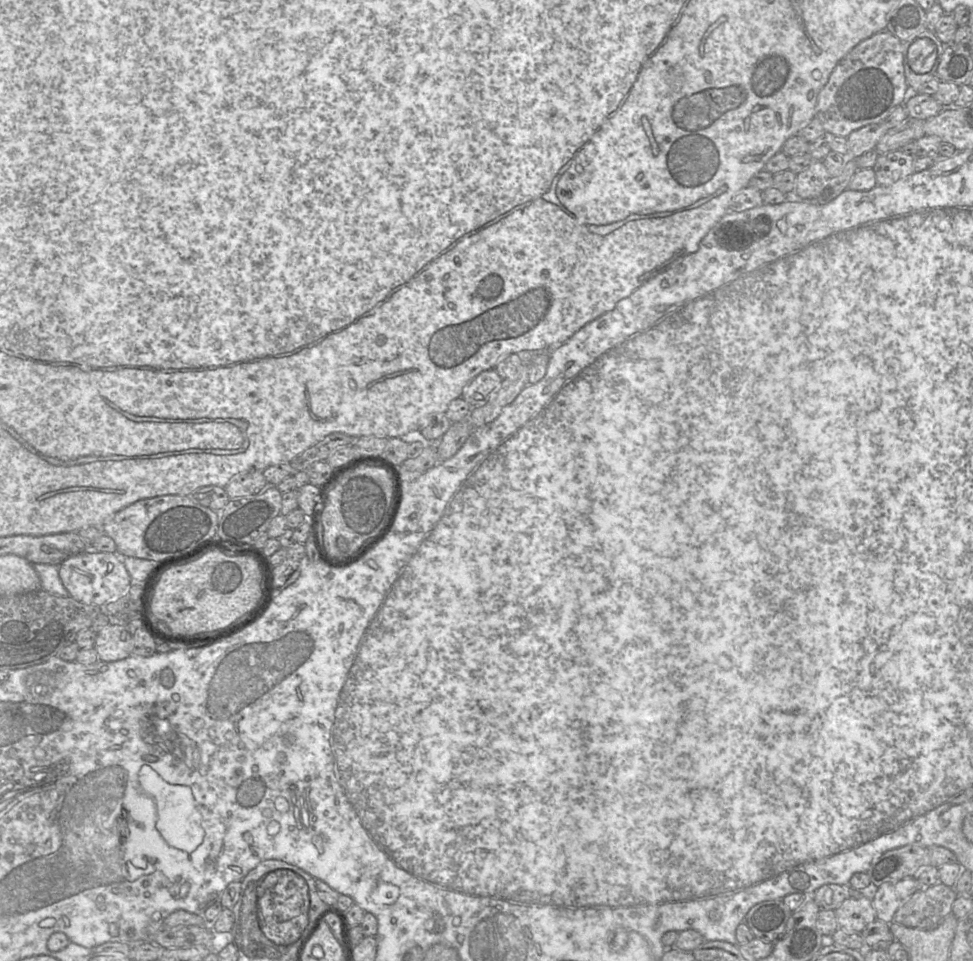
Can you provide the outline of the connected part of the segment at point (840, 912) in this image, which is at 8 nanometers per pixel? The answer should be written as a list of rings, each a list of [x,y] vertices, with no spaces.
[[[866,896],[845,899],[835,913],[838,927],[848,933],[861,933],[876,919],[872,900]]]

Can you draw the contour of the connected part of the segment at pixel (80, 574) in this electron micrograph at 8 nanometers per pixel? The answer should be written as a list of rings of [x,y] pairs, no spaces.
[[[90,549],[70,556],[61,562],[59,577],[73,599],[96,606],[104,606],[120,598],[132,584],[132,578],[117,552],[108,553]]]

